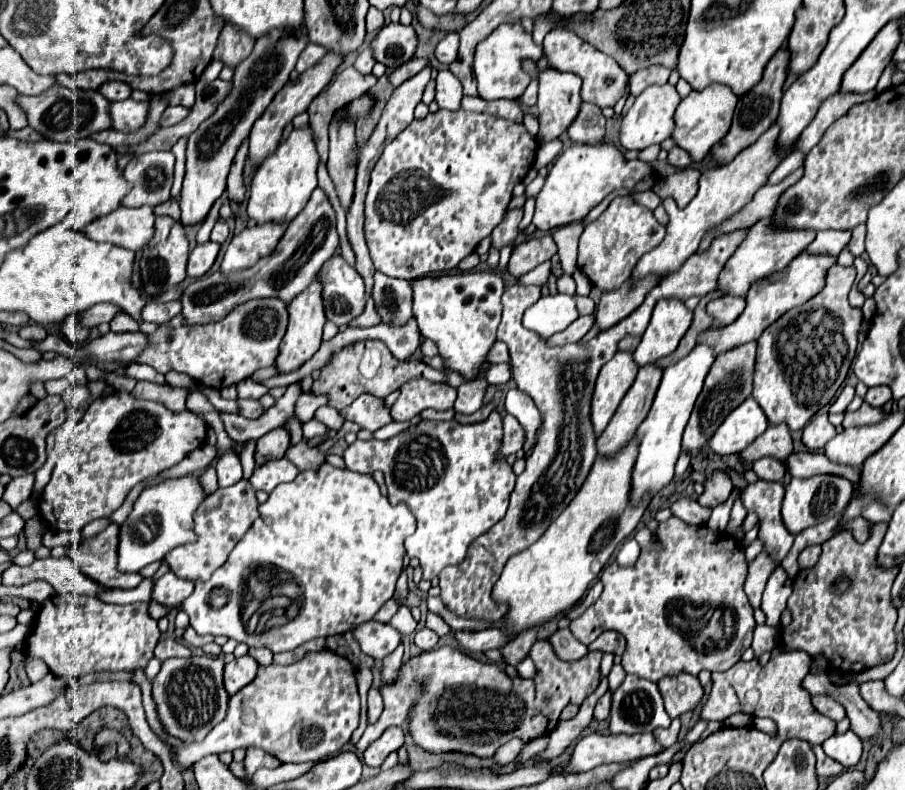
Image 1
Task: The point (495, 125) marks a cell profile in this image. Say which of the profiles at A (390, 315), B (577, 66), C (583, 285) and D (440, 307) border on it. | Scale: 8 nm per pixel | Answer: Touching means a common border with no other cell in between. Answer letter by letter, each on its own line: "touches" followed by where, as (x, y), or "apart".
A: touches (387, 274)
B: apart
C: apart
D: touches (420, 277)

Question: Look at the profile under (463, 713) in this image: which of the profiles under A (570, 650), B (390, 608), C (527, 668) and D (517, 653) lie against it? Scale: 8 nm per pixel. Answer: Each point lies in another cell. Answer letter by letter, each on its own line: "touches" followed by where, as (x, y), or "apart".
A: touches (561, 657)
B: apart
C: touches (535, 667)
D: touches (532, 645)

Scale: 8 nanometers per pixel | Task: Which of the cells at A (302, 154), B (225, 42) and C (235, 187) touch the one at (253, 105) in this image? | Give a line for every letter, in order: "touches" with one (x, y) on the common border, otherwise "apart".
A: apart
B: touches (247, 56)
C: touches (232, 161)

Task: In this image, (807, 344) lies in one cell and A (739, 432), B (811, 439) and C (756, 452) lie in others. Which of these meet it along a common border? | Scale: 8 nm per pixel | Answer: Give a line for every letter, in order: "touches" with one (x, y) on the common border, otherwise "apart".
A: touches (761, 409)
B: touches (810, 419)
C: touches (784, 424)

